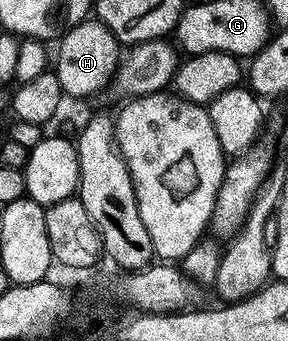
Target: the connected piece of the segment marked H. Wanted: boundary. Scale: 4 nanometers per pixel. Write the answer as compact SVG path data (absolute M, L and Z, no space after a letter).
M85 18L79 22L73 23L59 37L60 49L54 52L54 71L58 82L62 86L65 97L71 96L92 96L95 92L100 92L104 87L113 83L116 69L122 59L122 45L116 41L114 34L106 30L106 26L95 18Z

